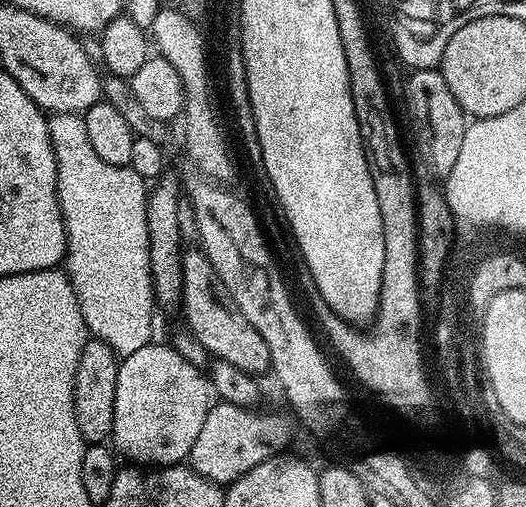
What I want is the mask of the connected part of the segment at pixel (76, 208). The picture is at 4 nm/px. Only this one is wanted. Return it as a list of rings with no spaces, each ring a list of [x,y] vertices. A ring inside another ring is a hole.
[[[57,112],[47,116],[49,138],[53,142],[53,154],[57,158],[57,198],[67,231],[65,271],[71,280],[73,294],[81,306],[81,318],[85,318],[88,333],[94,339],[105,342],[122,358],[152,343],[151,323],[157,312],[156,301],[149,304],[127,304],[127,248],[139,240],[139,181],[138,174],[129,166],[113,166],[105,162],[93,150],[85,122],[78,112]]]

